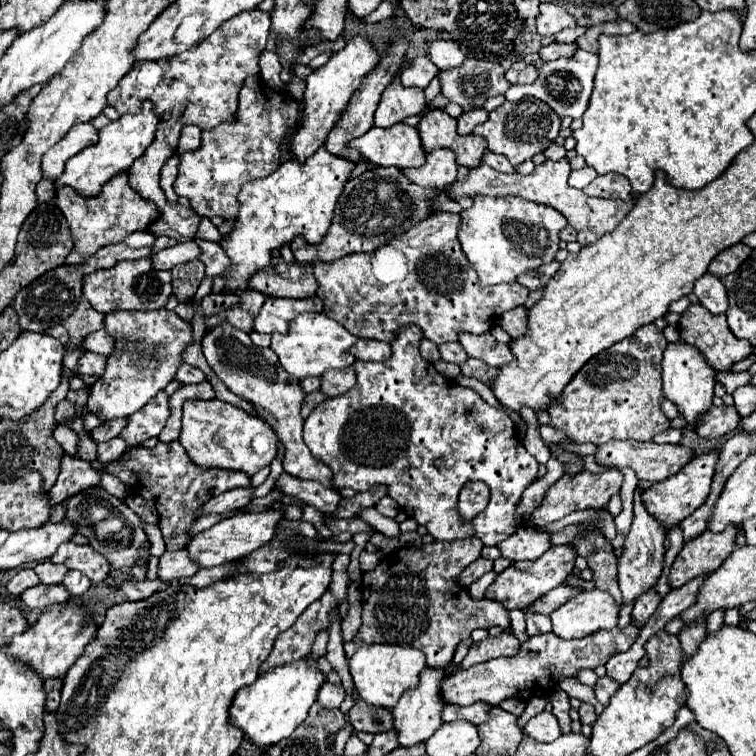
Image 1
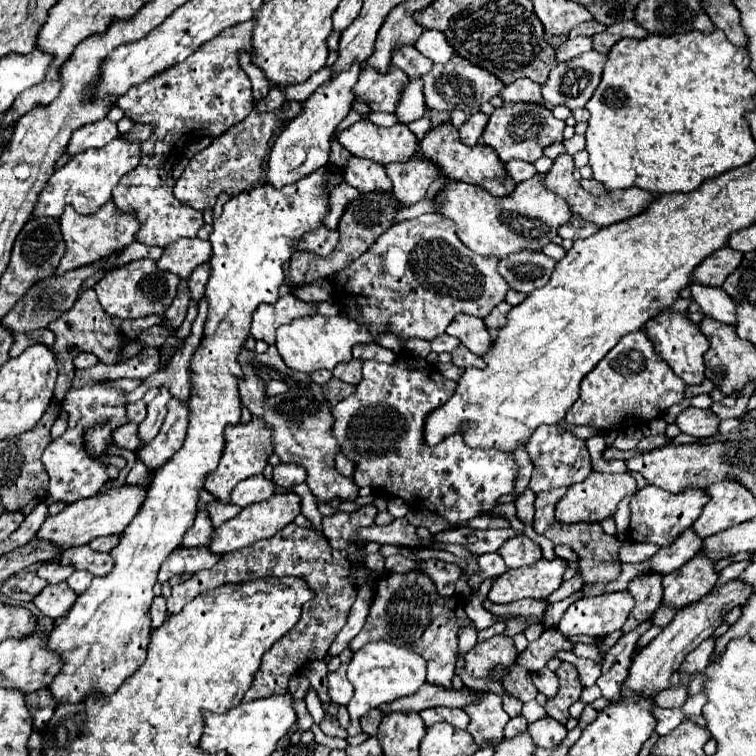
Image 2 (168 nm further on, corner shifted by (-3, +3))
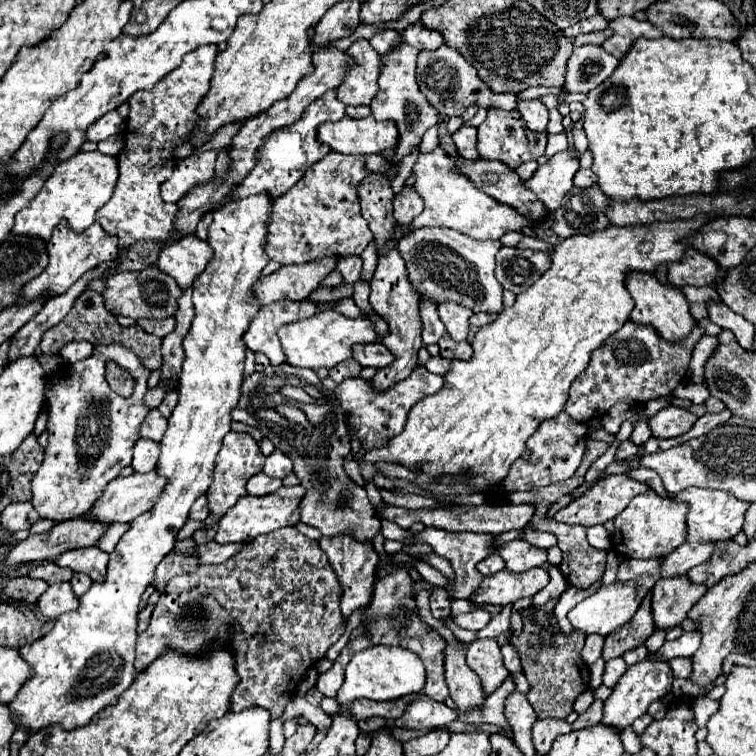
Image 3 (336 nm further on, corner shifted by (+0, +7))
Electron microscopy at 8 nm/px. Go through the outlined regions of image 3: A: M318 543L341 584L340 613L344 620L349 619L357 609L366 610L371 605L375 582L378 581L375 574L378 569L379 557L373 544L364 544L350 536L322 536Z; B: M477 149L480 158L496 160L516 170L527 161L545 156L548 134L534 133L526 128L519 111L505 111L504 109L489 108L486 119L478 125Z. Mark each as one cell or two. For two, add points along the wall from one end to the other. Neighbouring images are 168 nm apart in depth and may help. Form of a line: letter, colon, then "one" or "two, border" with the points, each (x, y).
A: one
B: one

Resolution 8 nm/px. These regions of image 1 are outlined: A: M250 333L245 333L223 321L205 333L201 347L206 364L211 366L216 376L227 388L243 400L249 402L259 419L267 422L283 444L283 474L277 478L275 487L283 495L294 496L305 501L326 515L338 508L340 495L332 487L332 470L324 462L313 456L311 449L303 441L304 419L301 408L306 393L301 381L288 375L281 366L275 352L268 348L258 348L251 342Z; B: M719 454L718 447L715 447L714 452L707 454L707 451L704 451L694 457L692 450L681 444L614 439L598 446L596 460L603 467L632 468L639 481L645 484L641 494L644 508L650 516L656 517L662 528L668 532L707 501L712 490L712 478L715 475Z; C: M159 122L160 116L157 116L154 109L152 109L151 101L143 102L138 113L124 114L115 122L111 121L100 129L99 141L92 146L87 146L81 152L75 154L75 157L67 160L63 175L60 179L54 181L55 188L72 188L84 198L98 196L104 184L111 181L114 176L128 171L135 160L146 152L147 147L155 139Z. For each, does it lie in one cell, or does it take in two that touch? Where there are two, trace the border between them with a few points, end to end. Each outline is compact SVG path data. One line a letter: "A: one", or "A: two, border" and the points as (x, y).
A: two, border (284, 472), (314, 479), (331, 487)
B: two, border (694, 457), (678, 472), (669, 477), (658, 482), (645, 484)
C: one

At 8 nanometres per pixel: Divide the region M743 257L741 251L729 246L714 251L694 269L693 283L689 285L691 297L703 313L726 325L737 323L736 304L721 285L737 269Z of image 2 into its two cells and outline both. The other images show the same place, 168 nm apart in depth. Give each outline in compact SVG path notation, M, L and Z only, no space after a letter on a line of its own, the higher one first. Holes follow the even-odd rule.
M726 246L709 255L693 272L693 282L710 286L721 286L740 265L744 254Z
M693 282L689 285L693 301L699 305L705 315L715 321L733 325L737 323L736 304L722 286L710 286Z

